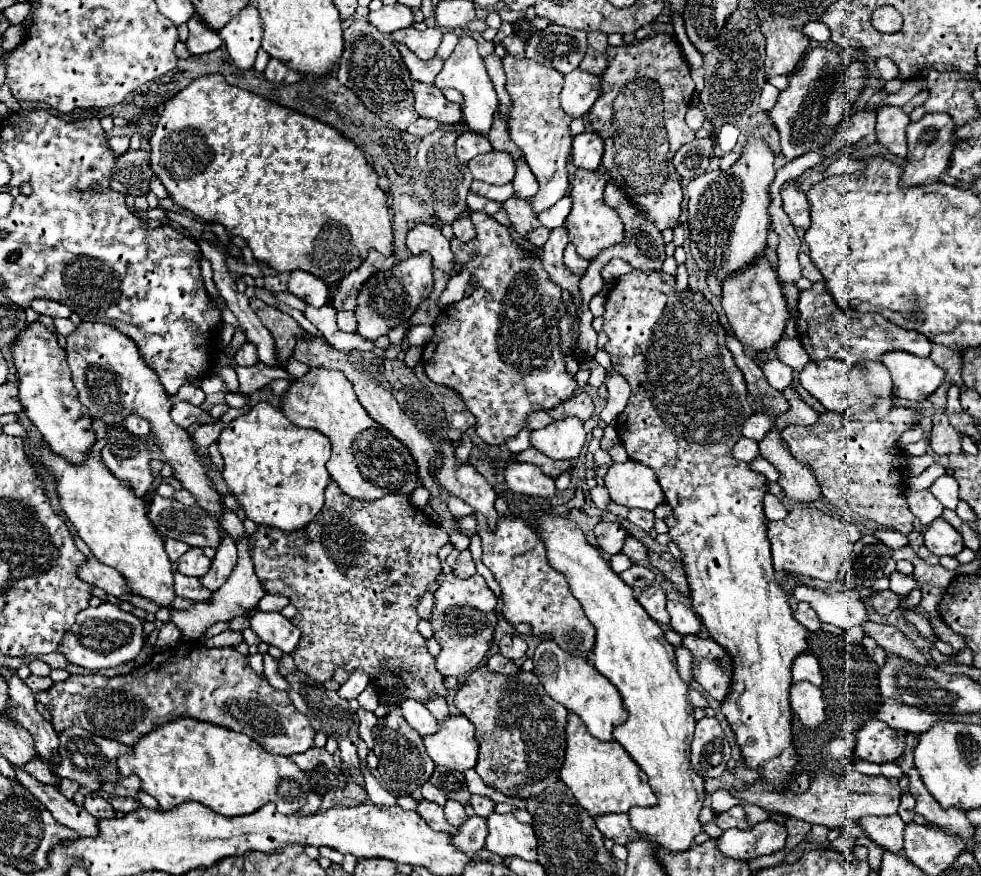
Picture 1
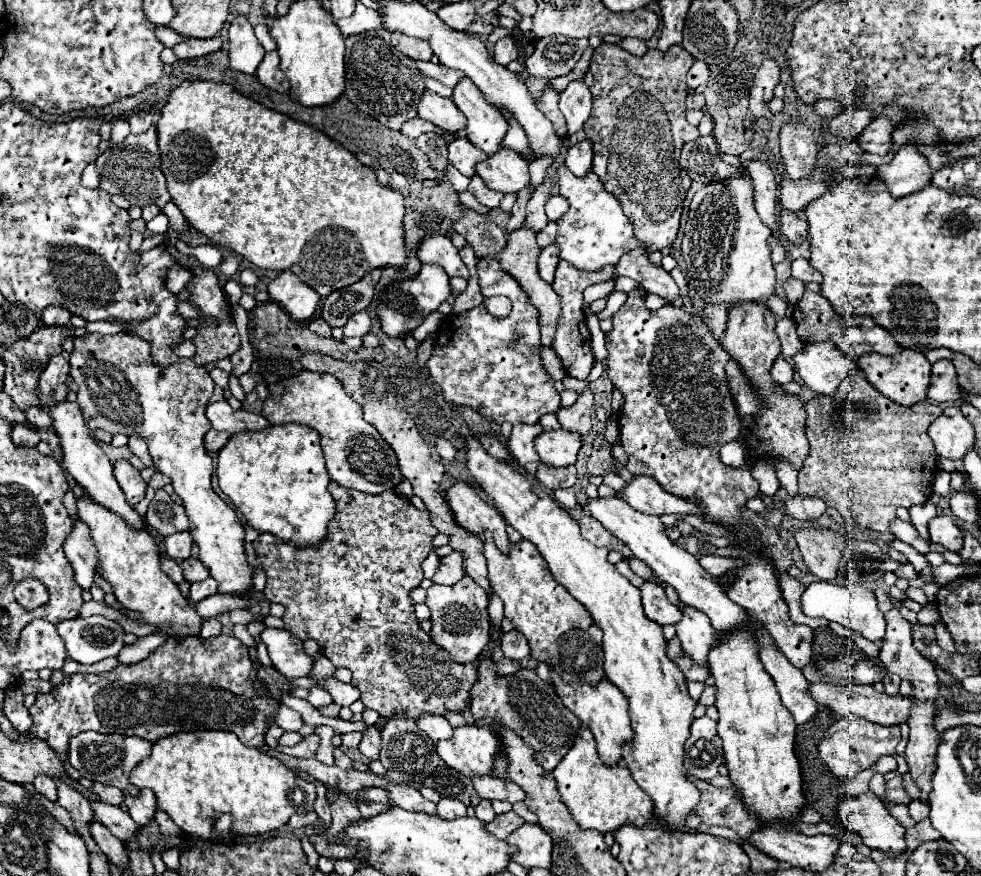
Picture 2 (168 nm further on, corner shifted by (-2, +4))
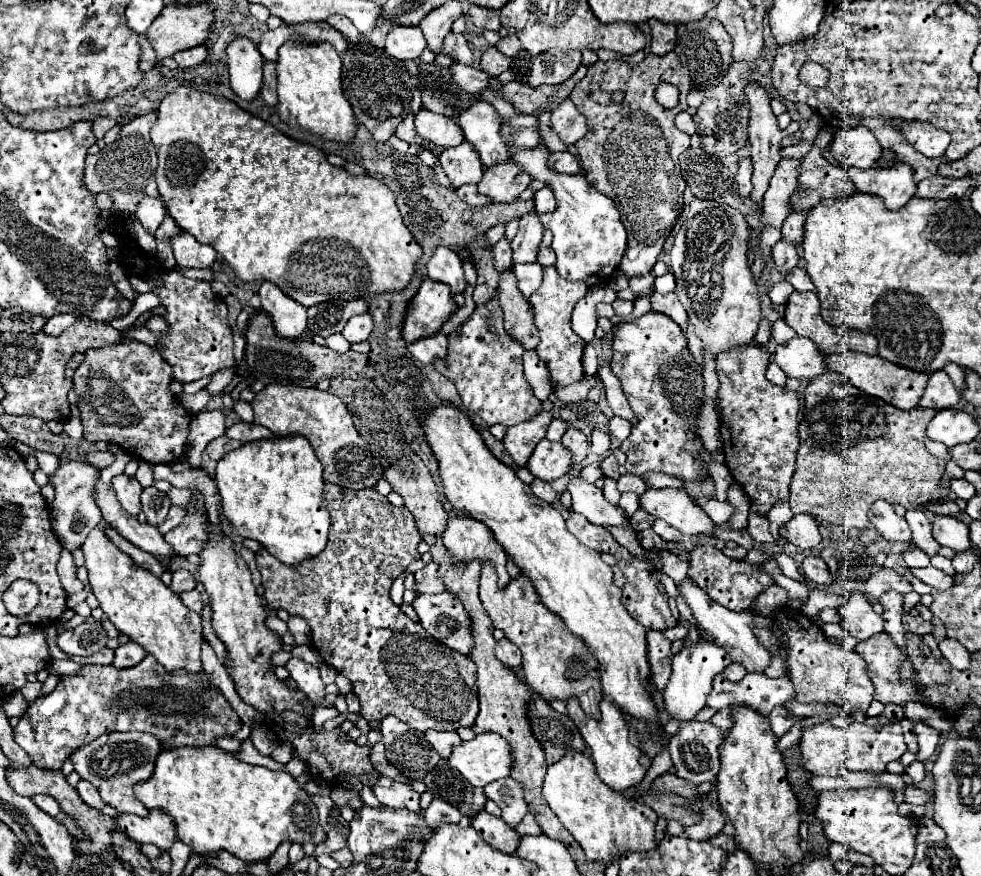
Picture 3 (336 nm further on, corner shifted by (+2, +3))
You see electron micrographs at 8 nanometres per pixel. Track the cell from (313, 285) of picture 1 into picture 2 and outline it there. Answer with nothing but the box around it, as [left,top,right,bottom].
[268,272,320,322]

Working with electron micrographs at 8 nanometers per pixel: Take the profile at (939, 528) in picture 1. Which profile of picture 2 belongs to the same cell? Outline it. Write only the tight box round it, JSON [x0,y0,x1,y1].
[930,516,964,552]

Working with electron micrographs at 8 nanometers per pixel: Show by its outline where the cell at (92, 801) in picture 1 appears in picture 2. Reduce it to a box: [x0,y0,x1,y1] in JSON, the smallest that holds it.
[92,802,140,842]

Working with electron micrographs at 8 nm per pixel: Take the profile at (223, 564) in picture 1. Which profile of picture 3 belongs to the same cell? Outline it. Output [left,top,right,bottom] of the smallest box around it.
[180,589,204,613]

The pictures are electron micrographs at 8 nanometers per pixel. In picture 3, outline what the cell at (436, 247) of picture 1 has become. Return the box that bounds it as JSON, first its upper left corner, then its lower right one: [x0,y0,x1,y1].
[428,247,466,293]

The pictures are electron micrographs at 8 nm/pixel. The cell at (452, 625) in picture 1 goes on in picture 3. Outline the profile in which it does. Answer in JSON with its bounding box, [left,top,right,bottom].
[412,591,474,655]

